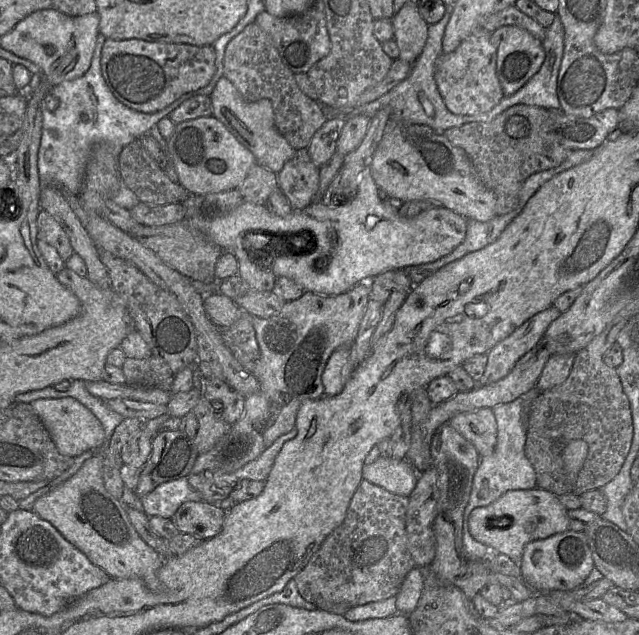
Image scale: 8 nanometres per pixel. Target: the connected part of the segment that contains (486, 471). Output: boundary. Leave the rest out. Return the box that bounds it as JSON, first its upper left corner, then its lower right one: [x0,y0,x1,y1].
[462,399,536,561]

